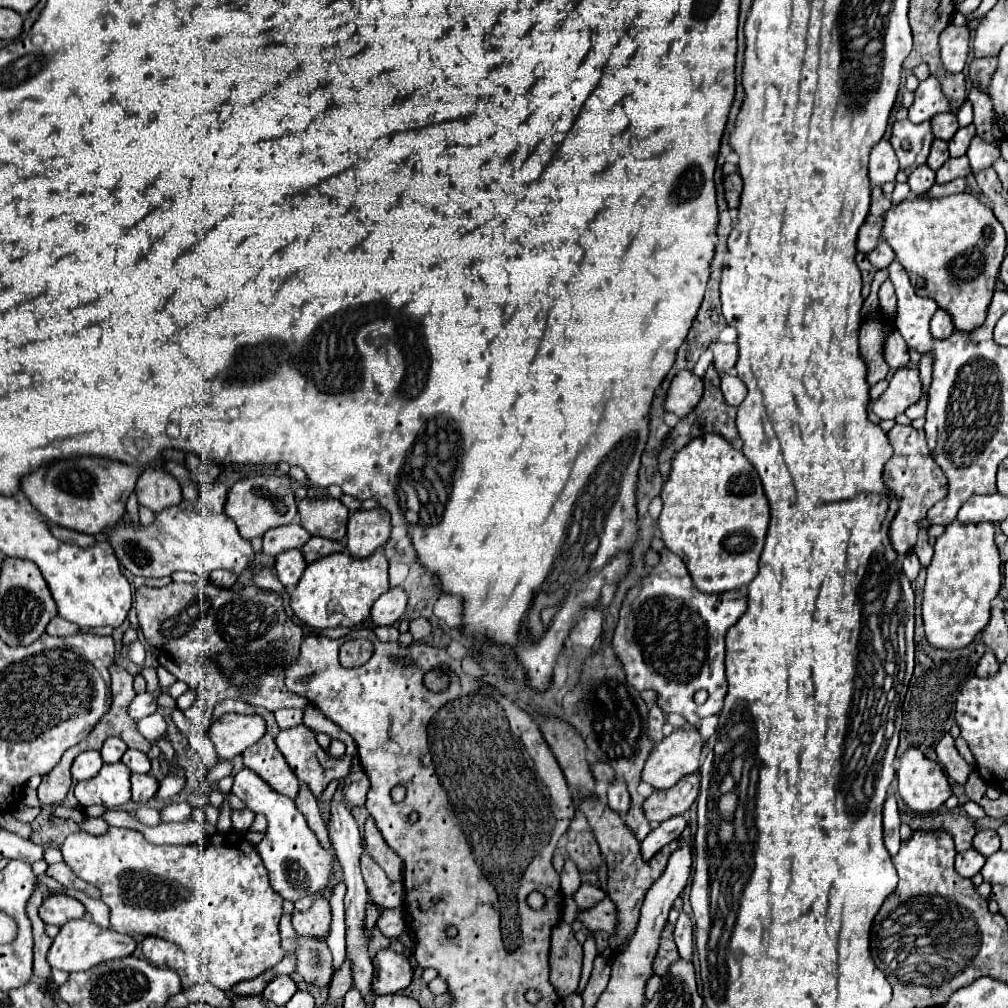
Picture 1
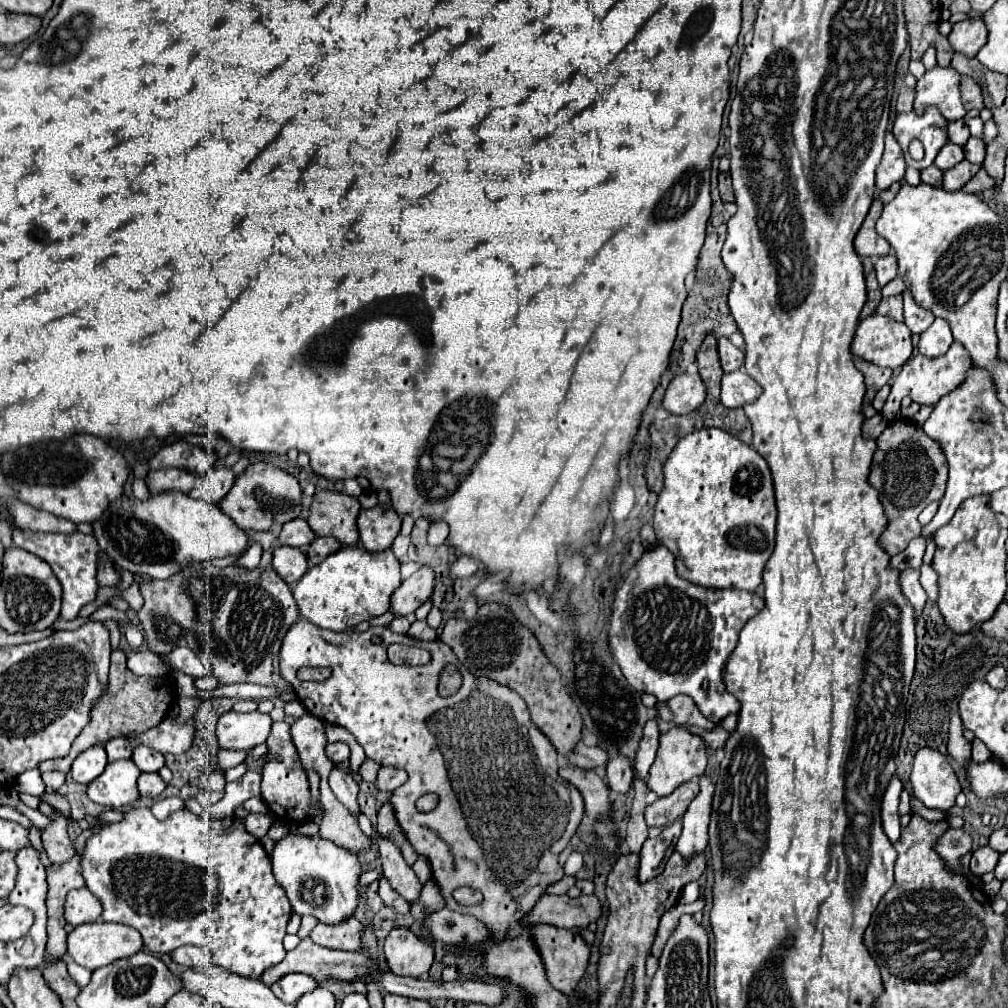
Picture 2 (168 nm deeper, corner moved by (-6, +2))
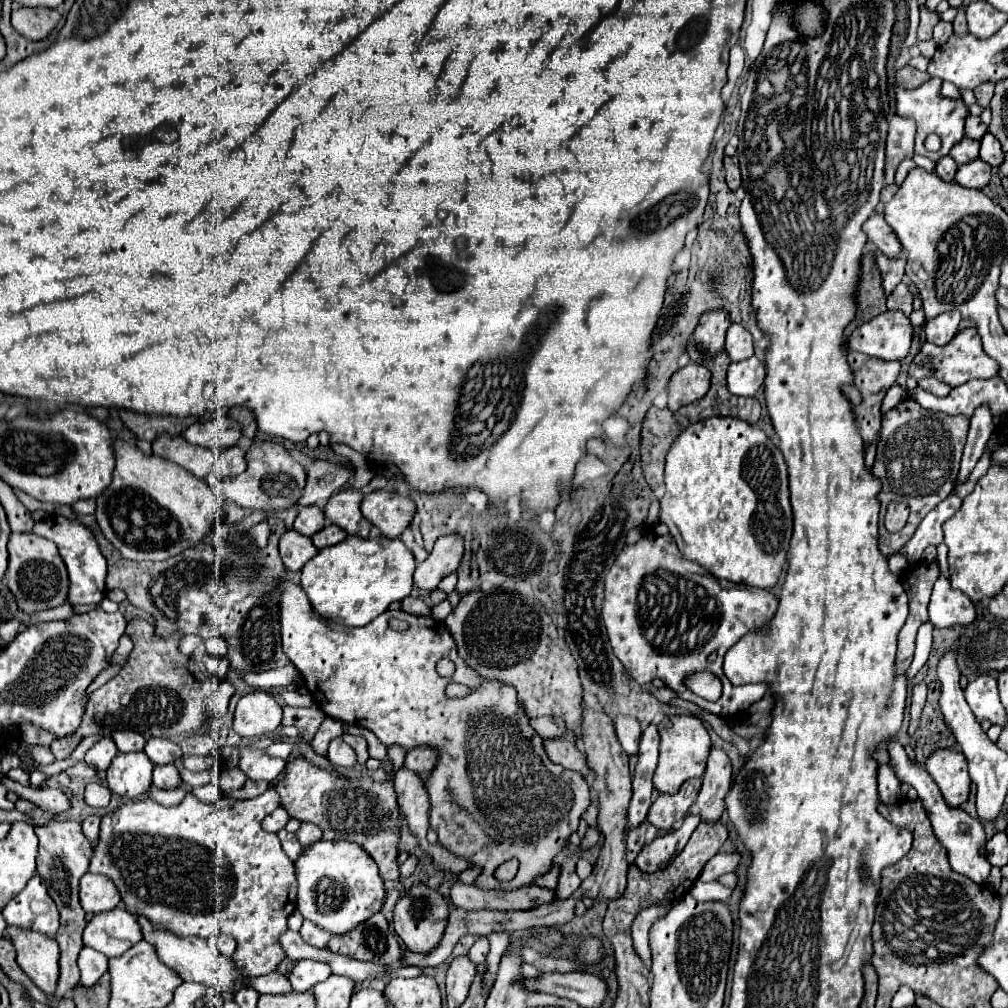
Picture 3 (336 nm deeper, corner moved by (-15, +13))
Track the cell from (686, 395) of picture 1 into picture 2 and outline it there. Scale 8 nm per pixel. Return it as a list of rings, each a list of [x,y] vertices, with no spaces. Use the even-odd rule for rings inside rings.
[[[680,374],[676,376],[666,394],[662,406],[670,414],[686,414],[698,408],[706,398],[706,386],[702,384],[700,374]]]

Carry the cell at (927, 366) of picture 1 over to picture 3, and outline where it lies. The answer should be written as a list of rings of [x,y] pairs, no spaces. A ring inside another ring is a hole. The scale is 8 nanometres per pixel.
[[[955,311],[941,313],[939,317],[927,321],[925,325],[927,341],[935,345],[947,345],[947,341],[951,341],[951,337],[959,327],[959,321],[961,321],[961,313],[955,313]]]

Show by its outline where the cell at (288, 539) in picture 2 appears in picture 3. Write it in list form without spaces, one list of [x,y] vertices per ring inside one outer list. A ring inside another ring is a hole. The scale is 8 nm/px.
[[[317,505],[303,507],[303,509],[299,509],[299,515],[297,515],[293,527],[301,535],[311,537],[311,535],[315,535],[317,531],[321,531],[325,527],[325,515],[323,515],[323,511]]]

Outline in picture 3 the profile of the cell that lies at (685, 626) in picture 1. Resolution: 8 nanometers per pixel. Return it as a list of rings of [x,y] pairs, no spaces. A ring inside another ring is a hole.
[[[663,523],[643,527],[643,537],[635,545],[625,545],[623,551],[615,557],[613,567],[605,575],[605,597],[603,597],[603,623],[609,635],[609,643],[613,647],[615,657],[623,663],[629,677],[637,683],[651,683],[655,677],[663,679],[669,689],[677,693],[677,697],[693,701],[697,707],[719,715],[719,717],[735,717],[737,713],[745,713],[755,701],[759,701],[769,689],[767,683],[753,683],[743,687],[733,687],[723,673],[723,657],[725,653],[749,631],[759,631],[765,627],[775,615],[777,599],[771,591],[735,585],[725,579],[713,577],[701,565],[685,559],[675,545],[669,529]],[[691,671],[711,671],[723,681],[723,695],[719,701],[711,703],[697,695],[693,695],[683,685],[683,677]]]

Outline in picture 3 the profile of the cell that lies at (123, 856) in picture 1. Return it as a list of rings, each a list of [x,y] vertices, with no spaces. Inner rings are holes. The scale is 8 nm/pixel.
[[[273,779],[269,783],[269,789],[255,797],[255,799],[245,799],[245,801],[239,801],[239,799],[225,799],[225,801],[217,801],[217,803],[201,803],[191,791],[185,795],[185,799],[179,803],[179,805],[173,805],[173,807],[163,807],[151,799],[141,799],[141,801],[135,801],[135,803],[127,803],[111,813],[107,813],[103,819],[101,819],[101,831],[99,831],[99,843],[95,845],[93,849],[93,857],[91,857],[91,865],[89,865],[89,873],[99,873],[99,875],[105,875],[109,877],[121,897],[123,897],[123,903],[127,907],[127,911],[131,913],[137,913],[137,915],[145,915],[147,919],[151,919],[155,925],[163,927],[163,929],[169,929],[173,931],[175,935],[181,935],[181,937],[187,937],[187,935],[195,935],[195,937],[209,937],[209,935],[219,935],[219,933],[229,933],[237,939],[237,965],[239,969],[243,969],[243,973],[247,973],[247,977],[259,977],[259,975],[267,975],[271,971],[275,971],[277,963],[285,957],[281,945],[279,945],[279,935],[287,929],[287,917],[293,913],[295,909],[295,903],[297,903],[297,879],[295,879],[295,867],[293,867],[293,861],[283,853],[283,847],[277,839],[277,835],[273,833],[265,833],[261,829],[261,821],[273,813],[281,801],[279,801],[279,795],[275,793],[275,783],[279,781]]]

